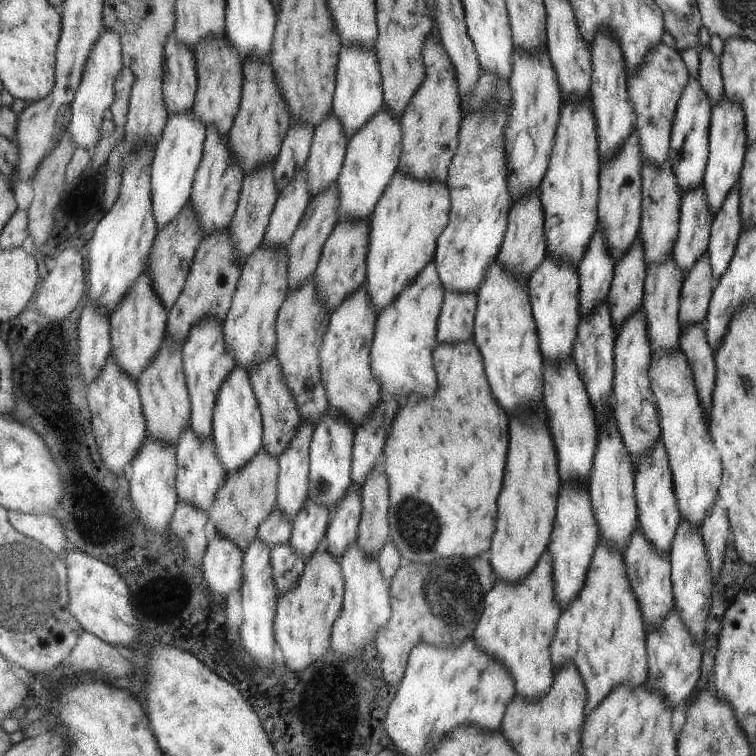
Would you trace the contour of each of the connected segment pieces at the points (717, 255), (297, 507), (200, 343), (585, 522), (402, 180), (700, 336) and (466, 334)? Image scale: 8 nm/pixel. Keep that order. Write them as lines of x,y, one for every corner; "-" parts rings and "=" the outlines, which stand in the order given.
738,182
737,186
728,194
722,208
713,216
707,258
716,281
727,272
741,236
742,224
739,207
=
304,421
296,431
289,448
277,459
279,463
278,505
288,521
294,521
308,502
307,491
310,489
310,447
314,437
314,423
=
206,319
193,327
193,330
187,337
188,340
182,345
182,362
183,374
187,380
187,390
190,392
191,402
191,430
199,435
202,441
206,441
212,437
213,413
216,400
220,393
222,384
228,379
228,376
237,368
231,353
227,350
226,343
223,342
222,323
217,319
=
586,483
562,484
560,498
560,518
556,520
556,534
552,534
552,550
547,550
554,570
555,598
563,610
578,597
586,583
586,576
599,546
599,528
594,512
591,510
591,498
=
399,170
388,198
376,210
376,222
369,222
370,249
367,253
365,290
371,308
379,316
404,294
420,274
434,262
437,243
450,215
450,198
446,183
418,181
402,175
=
697,323
689,325
686,331
682,331
682,339
679,349
686,355
687,362
690,363
692,375
695,378
695,386
698,387
699,402
702,403
704,414
707,415
711,410
712,398
715,384
715,354
708,345
704,324
=
446,292
443,314
438,322
439,344
464,343
473,339
476,310
476,295

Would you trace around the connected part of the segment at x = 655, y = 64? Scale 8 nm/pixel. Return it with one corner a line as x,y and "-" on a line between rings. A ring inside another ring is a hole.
666,44
657,45
645,58
639,72
629,81
630,102
635,112
635,129
639,139
639,148
644,154
645,162
652,165
666,163
670,156
671,131
675,121
681,95
688,86
688,70
674,48

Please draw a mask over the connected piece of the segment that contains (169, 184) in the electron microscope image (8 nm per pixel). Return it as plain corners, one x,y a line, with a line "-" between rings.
193,113
172,115
161,135
160,142
155,146
151,165
151,206
154,208
154,218
159,229
166,229
185,210
191,199
191,189
194,185
195,174
203,161
203,150
206,148
208,128
198,121

